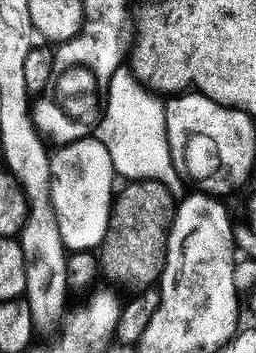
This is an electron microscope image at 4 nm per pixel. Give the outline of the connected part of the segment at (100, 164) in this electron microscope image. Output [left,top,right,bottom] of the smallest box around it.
[50,136,116,251]

